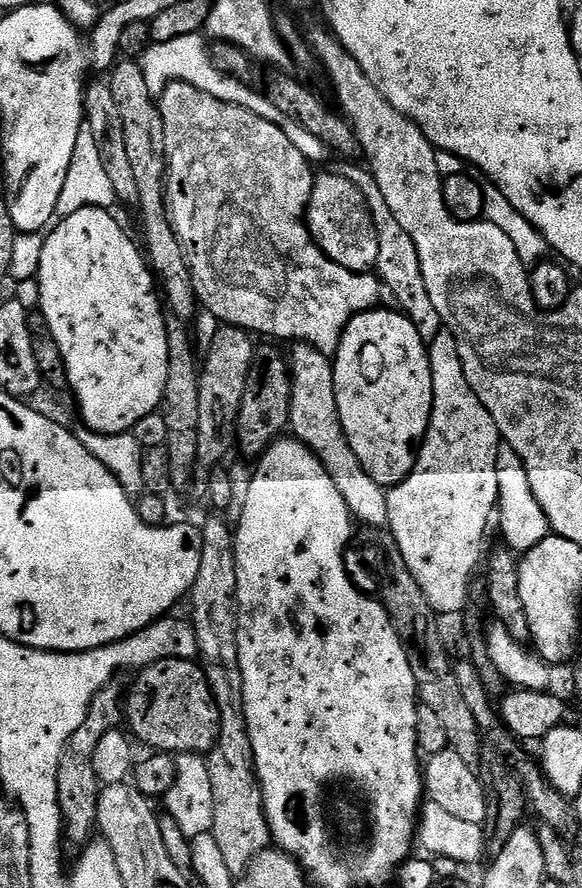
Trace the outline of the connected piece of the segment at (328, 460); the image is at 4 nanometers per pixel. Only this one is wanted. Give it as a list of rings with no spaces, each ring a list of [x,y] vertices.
[[[297,343],[293,352],[290,352],[290,367],[292,369],[292,405],[290,406],[290,432],[301,444],[305,444],[309,450],[326,466],[326,474],[334,478],[334,486],[338,486],[338,494],[342,494],[342,502],[346,502],[349,512],[352,513],[353,521],[365,524],[368,528],[388,528],[388,507],[386,498],[388,493],[358,462],[358,454],[350,450],[350,442],[342,430],[342,422],[338,414],[338,402],[334,394],[334,370],[333,361],[326,354],[322,354],[316,348],[308,344]]]

